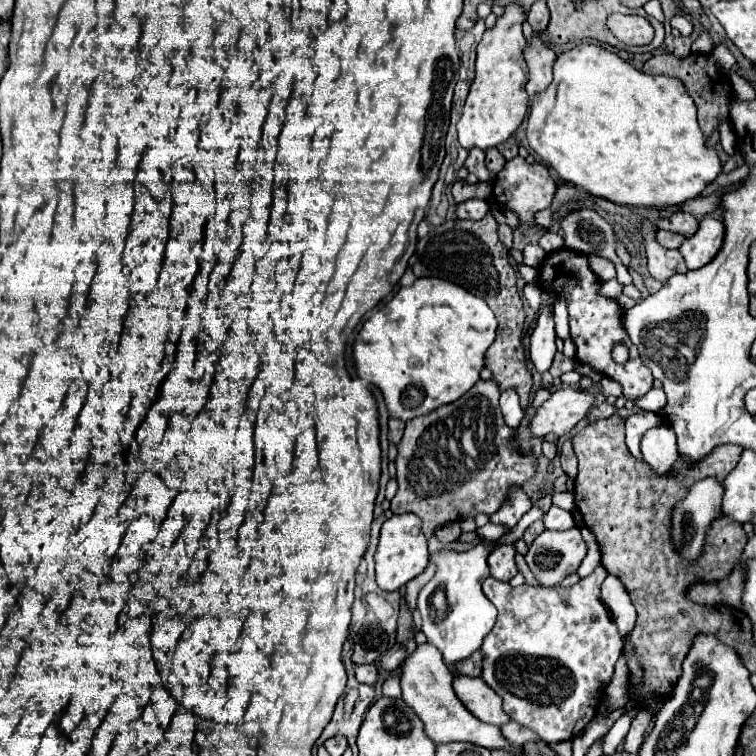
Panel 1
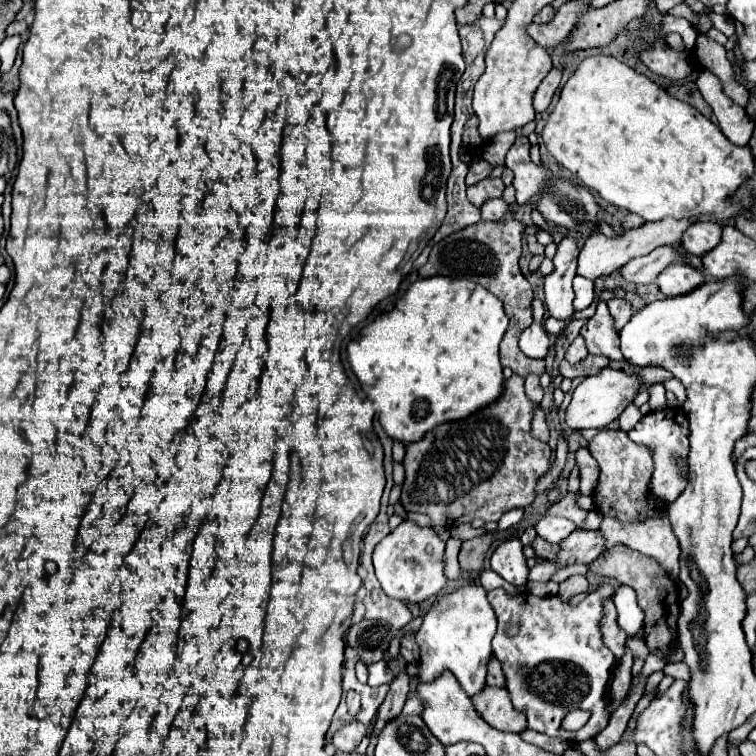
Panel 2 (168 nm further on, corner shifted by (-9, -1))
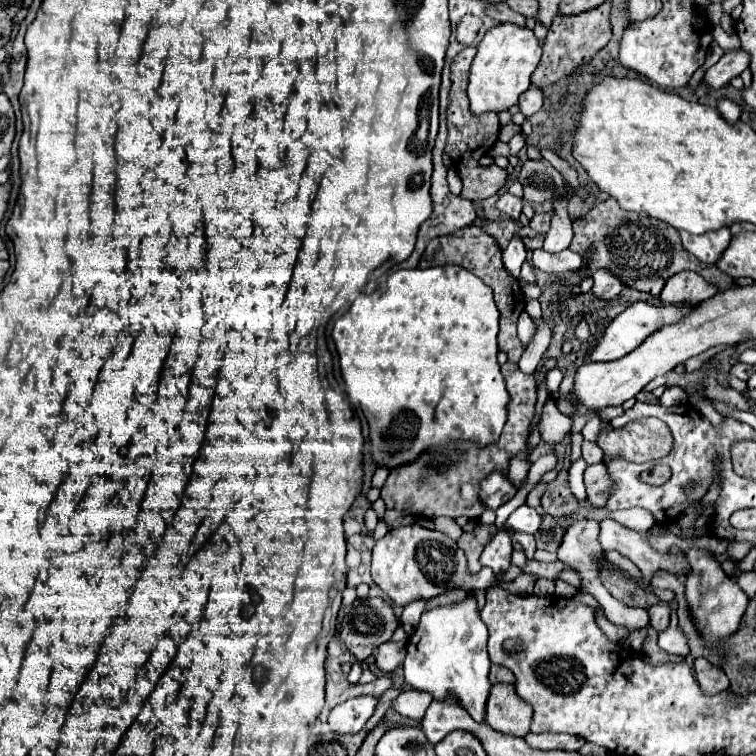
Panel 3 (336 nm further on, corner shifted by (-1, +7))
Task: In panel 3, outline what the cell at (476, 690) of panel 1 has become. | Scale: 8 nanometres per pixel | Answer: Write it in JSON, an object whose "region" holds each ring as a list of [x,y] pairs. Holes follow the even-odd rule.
{"region":[[[494,685],[490,689],[490,697],[486,701],[486,723],[500,731],[510,733],[514,737],[524,737],[530,731],[532,707],[524,703],[512,685]]]}

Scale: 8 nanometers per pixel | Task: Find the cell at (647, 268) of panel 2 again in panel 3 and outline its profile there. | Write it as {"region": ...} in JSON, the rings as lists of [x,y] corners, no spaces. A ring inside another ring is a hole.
{"region":[[[598,269],[594,273],[594,287],[592,293],[600,299],[610,299],[616,293],[620,293],[626,285],[622,285],[622,281],[618,281],[618,277],[614,277],[614,273],[610,273],[608,269]]]}

